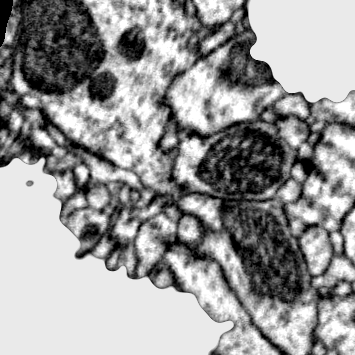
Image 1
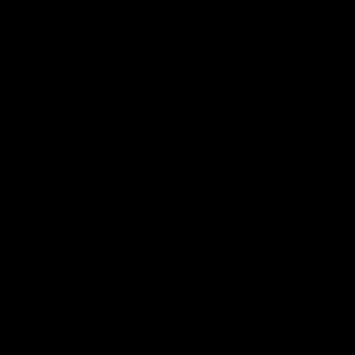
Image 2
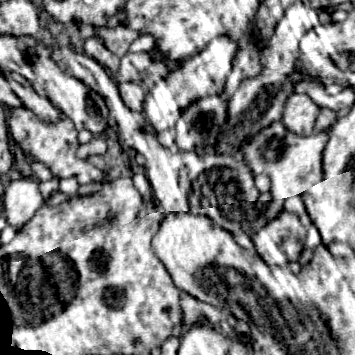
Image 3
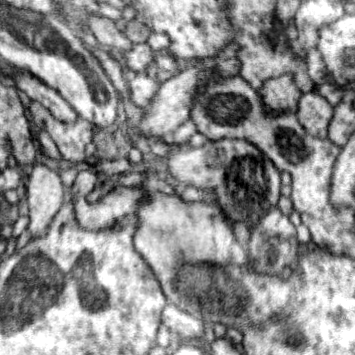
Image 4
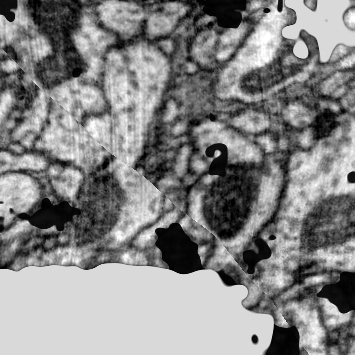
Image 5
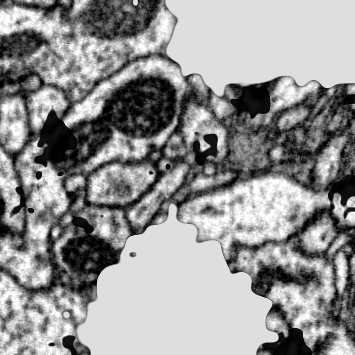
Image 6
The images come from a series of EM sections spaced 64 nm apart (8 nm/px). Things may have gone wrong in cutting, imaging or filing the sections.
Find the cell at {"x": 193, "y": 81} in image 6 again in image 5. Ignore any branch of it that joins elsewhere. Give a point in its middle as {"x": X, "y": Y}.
{"x": 267, "y": 142}

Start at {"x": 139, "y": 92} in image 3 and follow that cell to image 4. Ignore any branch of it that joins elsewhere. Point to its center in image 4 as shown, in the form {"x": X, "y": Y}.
{"x": 144, "y": 90}

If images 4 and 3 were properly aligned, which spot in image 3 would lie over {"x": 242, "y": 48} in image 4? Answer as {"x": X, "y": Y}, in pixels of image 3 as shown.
{"x": 230, "y": 49}

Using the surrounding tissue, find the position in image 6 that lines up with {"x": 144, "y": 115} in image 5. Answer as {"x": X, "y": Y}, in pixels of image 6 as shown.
{"x": 227, "y": 199}

